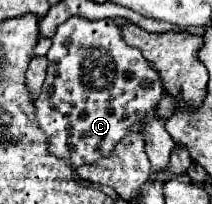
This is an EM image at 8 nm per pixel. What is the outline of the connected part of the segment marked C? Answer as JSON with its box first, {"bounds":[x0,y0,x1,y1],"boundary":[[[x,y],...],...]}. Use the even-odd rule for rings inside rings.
{"bounds":[35,16,167,170],"boundary":[[[81,16],[69,18],[57,28],[53,46],[47,52],[47,60],[47,78],[43,82],[39,98],[35,100],[35,116],[41,124],[41,130],[49,136],[49,152],[53,152],[53,156],[61,160],[67,160],[73,170],[83,164],[93,164],[95,160],[101,160],[101,156],[109,156],[109,152],[113,152],[113,148],[125,138],[125,134],[129,134],[131,126],[139,124],[145,114],[151,112],[157,102],[167,96],[159,72],[143,58],[139,48],[125,44],[119,26],[109,18],[95,22]],[[87,58],[93,60],[91,70],[85,66]]]}

